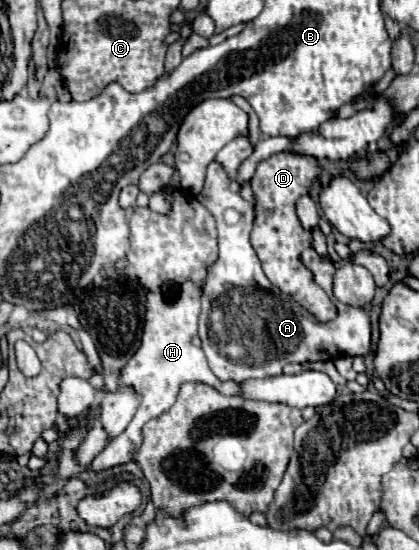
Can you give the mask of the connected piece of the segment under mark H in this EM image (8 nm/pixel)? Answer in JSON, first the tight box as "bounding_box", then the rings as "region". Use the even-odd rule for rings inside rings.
{"bounding_box":[89,280,241,472],"region":[[[185,280],[179,284],[173,292],[149,292],[147,294],[147,312],[145,312],[145,328],[139,350],[131,356],[127,366],[121,370],[119,384],[133,388],[141,396],[141,404],[129,422],[127,430],[117,436],[103,452],[99,452],[93,462],[89,464],[89,470],[101,472],[109,470],[119,464],[127,464],[135,460],[135,452],[141,446],[141,428],[151,418],[157,418],[165,410],[169,410],[175,404],[177,392],[181,384],[185,382],[201,382],[217,388],[221,394],[235,396],[241,394],[239,384],[235,382],[221,382],[217,376],[209,370],[207,358],[199,346],[193,346],[193,336],[197,334],[197,318],[201,310],[201,288],[197,288],[191,280]]]}

